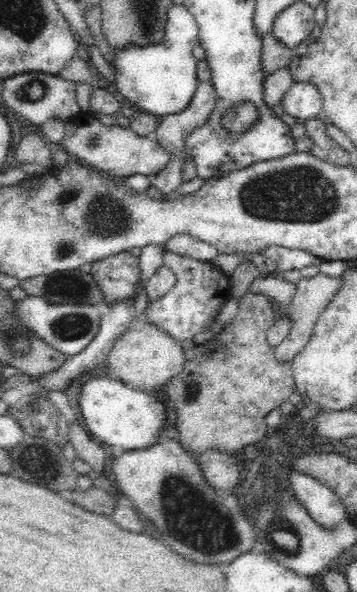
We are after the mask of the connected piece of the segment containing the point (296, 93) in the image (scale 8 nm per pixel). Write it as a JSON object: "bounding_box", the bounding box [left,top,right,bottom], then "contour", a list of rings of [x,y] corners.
{"bounding_box":[280,82,323,121],"contour":[[[294,82],[280,102],[284,113],[300,121],[316,118],[323,113],[320,92],[308,82]]]}

